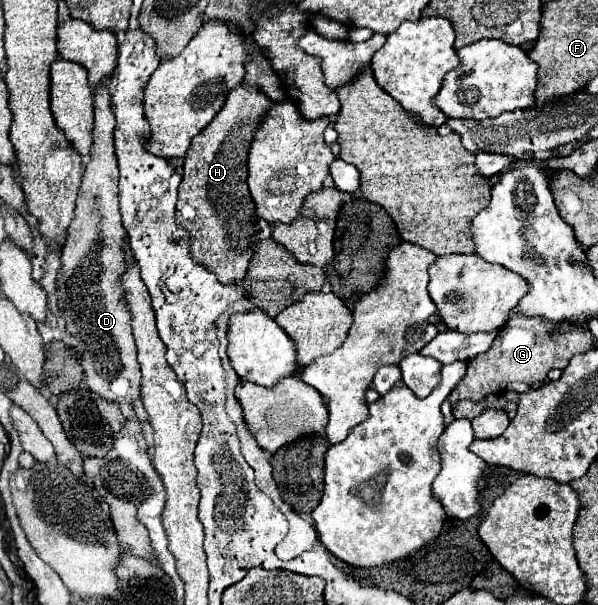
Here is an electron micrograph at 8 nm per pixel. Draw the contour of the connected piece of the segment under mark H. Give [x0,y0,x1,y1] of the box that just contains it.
[176,85,274,285]

